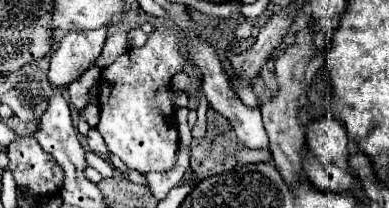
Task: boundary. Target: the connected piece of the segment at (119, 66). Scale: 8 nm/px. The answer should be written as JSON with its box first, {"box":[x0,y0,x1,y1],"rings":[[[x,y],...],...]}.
{"box":[97,28,189,174],"rings":[[[155,28],[145,46],[123,52],[113,64],[101,70],[99,80],[99,108],[101,120],[97,124],[107,148],[117,154],[127,168],[141,174],[169,172],[177,166],[177,124],[171,78],[181,72],[189,58],[183,54],[183,42],[177,28]]]}

